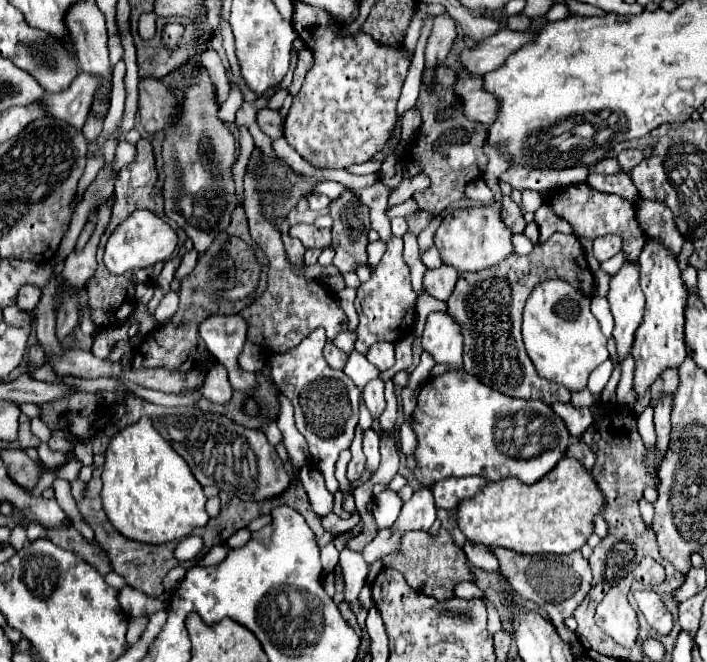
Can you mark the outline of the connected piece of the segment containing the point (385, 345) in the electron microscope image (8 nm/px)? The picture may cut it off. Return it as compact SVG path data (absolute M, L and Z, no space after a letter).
M380 341L380 343L374 343L368 353L366 353L366 359L378 369L378 371L386 371L394 365L394 343L388 343L388 341Z

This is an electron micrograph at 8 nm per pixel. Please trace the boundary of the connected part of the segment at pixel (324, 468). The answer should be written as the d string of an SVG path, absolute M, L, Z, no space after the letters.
M314 329L296 349L272 357L272 379L292 401L298 431L306 437L314 467L324 475L330 493L338 491L334 465L342 449L348 449L358 423L360 389L342 371L334 371L322 357L324 329Z

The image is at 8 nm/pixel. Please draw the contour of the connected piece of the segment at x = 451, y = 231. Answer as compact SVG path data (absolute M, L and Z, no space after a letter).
M494 203L490 207L470 207L470 209L456 209L452 215L444 217L440 229L436 231L434 245L440 251L442 263L454 267L460 273L474 273L488 269L508 257L514 249L510 243L510 231L500 219L500 205Z

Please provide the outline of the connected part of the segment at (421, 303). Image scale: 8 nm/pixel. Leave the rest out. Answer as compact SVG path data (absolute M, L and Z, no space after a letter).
M427 292L419 295L415 310L416 323L414 325L414 333L416 333L416 335L422 335L429 313L435 311L446 311L446 309L446 302L435 299Z

